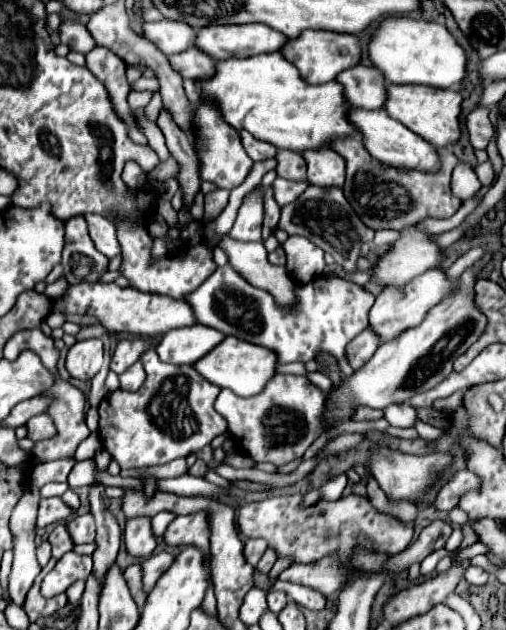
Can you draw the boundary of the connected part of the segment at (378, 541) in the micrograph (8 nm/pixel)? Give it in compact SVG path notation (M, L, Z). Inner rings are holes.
M270 495L258 503L246 503L238 509L238 527L244 537L262 537L276 549L278 557L292 555L296 563L312 563L322 555L338 553L342 559L354 547L366 547L386 553L400 553L412 541L412 527L400 523L396 517L364 505L364 497L348 495L338 501L320 501L312 507L300 507L302 495Z

